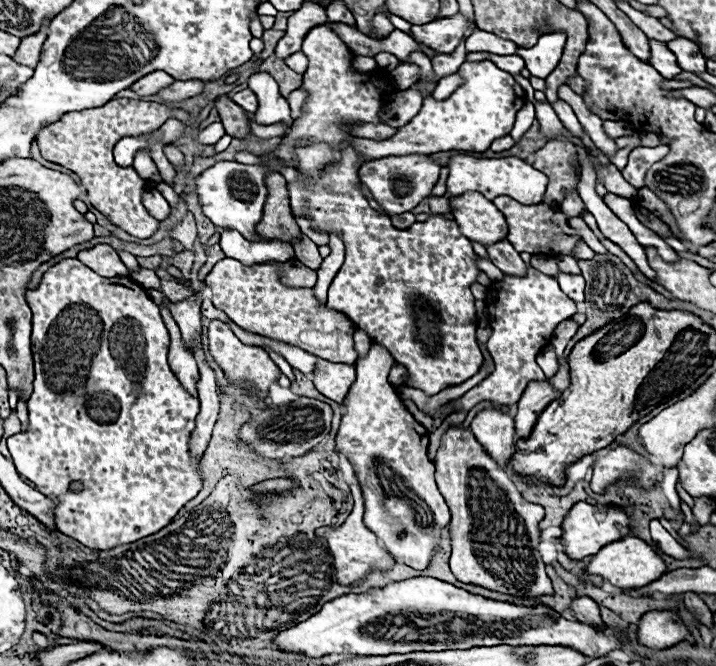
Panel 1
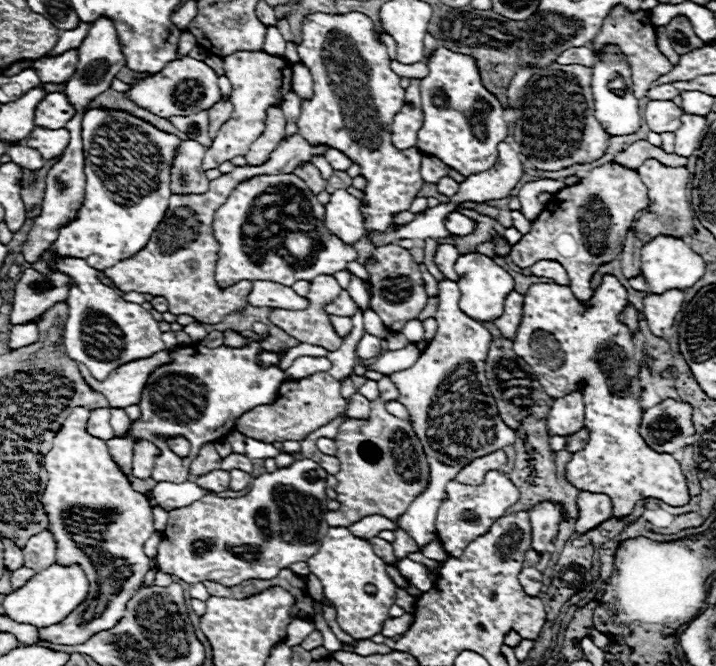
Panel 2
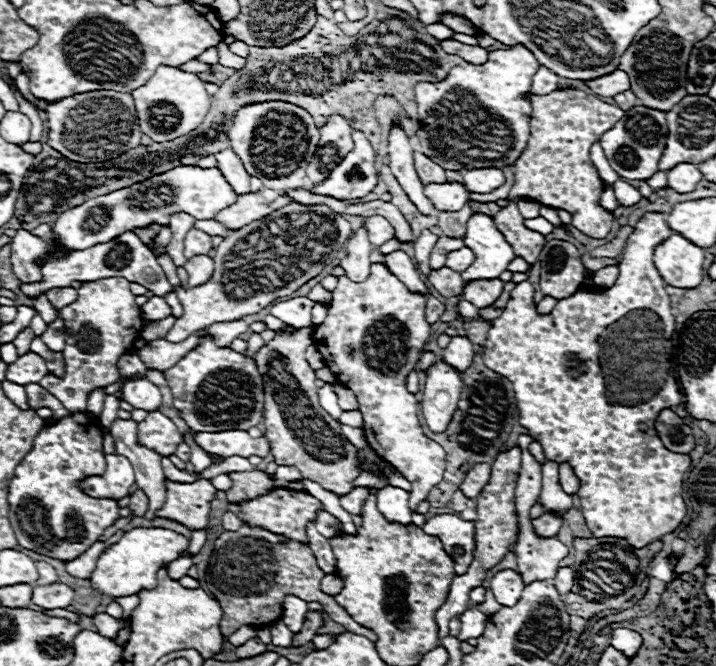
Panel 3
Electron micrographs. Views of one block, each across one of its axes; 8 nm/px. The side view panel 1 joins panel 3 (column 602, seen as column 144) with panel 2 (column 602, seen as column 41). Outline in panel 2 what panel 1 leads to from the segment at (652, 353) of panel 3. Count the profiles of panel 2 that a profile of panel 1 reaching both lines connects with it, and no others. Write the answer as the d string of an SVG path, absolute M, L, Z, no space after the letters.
M606 276L606 278L602 280L602 284L596 288L596 292L594 292L592 302L588 304L588 308L582 308L582 306L580 306L580 302L578 302L578 300L574 298L574 294L572 294L570 286L548 284L548 282L532 284L532 286L528 288L528 292L524 294L524 316L522 316L522 322L520 322L520 326L518 326L516 338L514 338L514 352L530 364L530 368L532 368L534 374L538 376L538 382L542 384L542 388L544 388L544 392L546 392L548 396L552 396L552 398L562 398L562 396L566 396L568 392L576 390L578 380L586 380L586 382L588 382L588 388L584 390L584 404L586 404L586 420L584 420L584 426L590 430L590 440L588 440L586 448L582 448L582 450L578 450L578 452L572 454L572 460L566 464L566 476L568 476L568 480L570 480L578 490L590 490L590 492L604 492L604 494L608 494L608 496L612 498L612 502L614 502L614 516L618 516L618 518L630 514L632 508L634 508L634 504L636 504L638 500L644 500L644 498L658 498L658 500L662 500L662 502L666 502L666 504L670 504L670 506L682 506L682 504L686 504L686 502L690 500L690 494L688 494L688 488L686 488L686 478L684 478L684 472L682 472L678 460L676 460L672 454L658 454L658 452L654 452L652 448L646 446L646 442L644 442L642 436L638 434L638 424L640 424L640 420L642 420L642 410L640 410L640 406L638 406L638 400L640 400L640 394L642 394L640 368L638 368L636 362L634 362L634 340L632 340L632 334L630 334L630 330L628 330L624 324L620 324L620 320L618 320L618 314L620 314L620 310L626 306L626 302L628 302L628 294L626 294L626 290L622 288L622 284L620 284L614 276Z

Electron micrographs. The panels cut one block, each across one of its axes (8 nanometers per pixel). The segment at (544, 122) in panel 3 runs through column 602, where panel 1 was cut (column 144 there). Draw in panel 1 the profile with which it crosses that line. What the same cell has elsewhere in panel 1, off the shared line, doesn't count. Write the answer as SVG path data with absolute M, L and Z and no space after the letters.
M118 98L118 100L110 100L100 108L70 112L68 116L60 118L56 124L42 128L36 140L40 146L40 154L46 160L56 162L80 176L82 186L88 192L90 204L98 208L102 214L106 214L112 220L112 224L116 224L118 228L126 230L132 236L150 238L158 230L158 220L154 220L142 206L142 192L148 186L136 174L134 168L120 168L114 162L112 148L122 136L140 136L140 134L154 132L168 118L186 120L188 114L182 110L168 110L164 104L158 102Z

